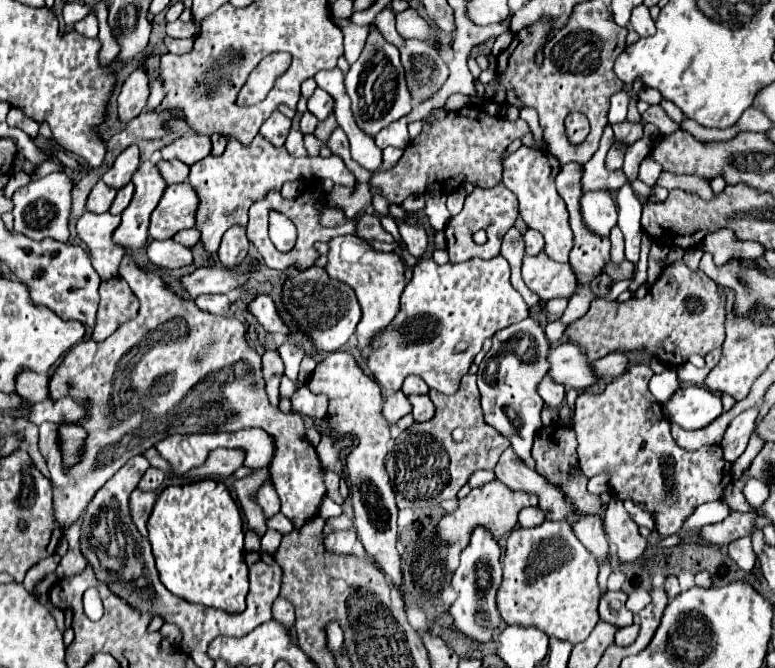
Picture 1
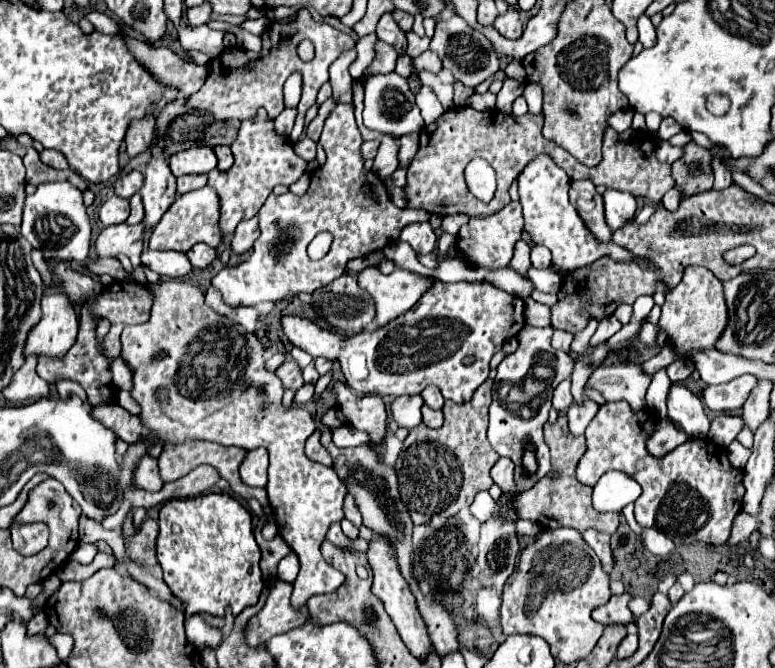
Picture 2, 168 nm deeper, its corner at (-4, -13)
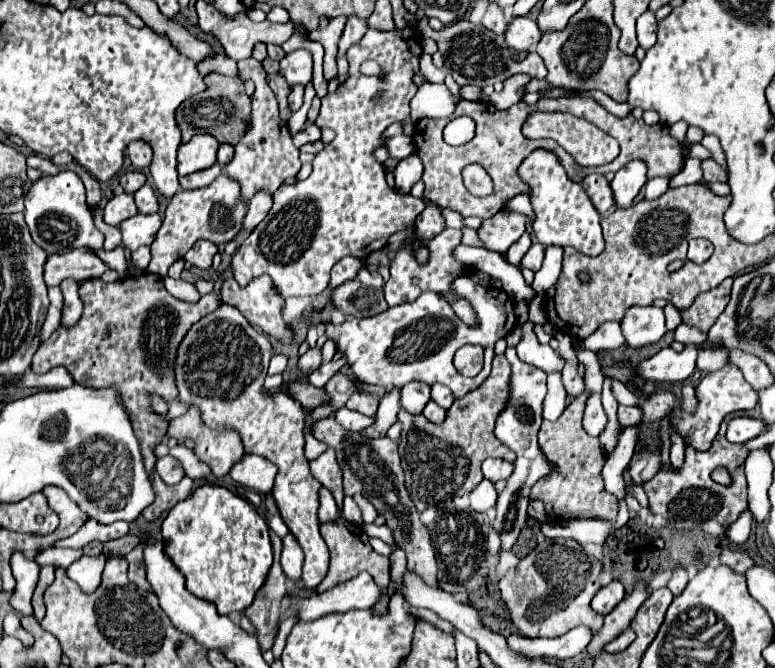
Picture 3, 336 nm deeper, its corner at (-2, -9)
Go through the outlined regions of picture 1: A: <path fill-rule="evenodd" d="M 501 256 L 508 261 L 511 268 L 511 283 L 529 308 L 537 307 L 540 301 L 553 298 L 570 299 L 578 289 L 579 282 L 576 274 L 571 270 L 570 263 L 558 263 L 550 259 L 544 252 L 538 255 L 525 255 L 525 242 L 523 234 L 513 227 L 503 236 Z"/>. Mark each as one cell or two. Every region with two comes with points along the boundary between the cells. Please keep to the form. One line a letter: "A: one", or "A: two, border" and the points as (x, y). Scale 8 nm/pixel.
A: two, border (525, 255), (522, 258), (520, 274), (523, 281), (541, 300)

